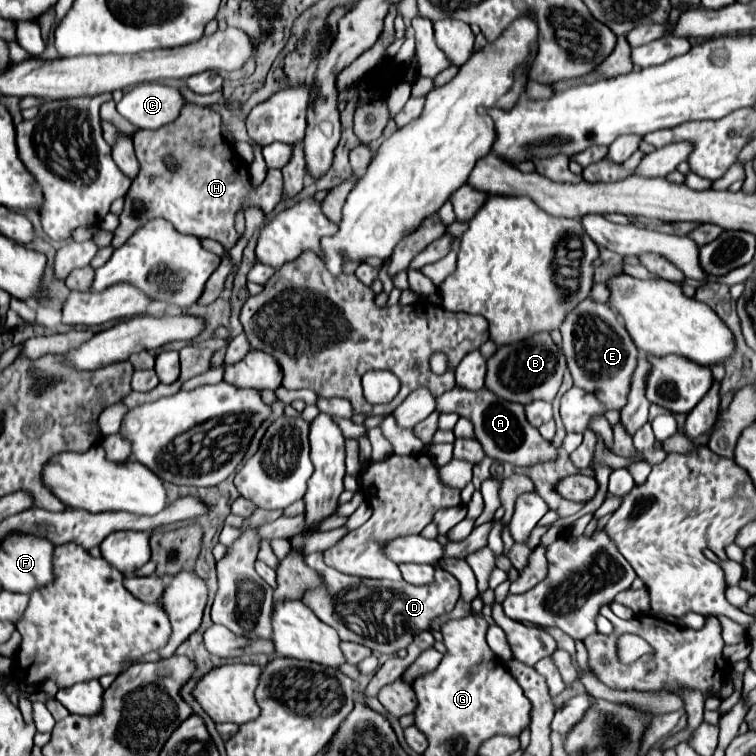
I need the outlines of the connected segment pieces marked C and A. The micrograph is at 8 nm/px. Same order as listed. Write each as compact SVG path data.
M137 84L117 104L117 112L129 120L131 124L145 128L145 130L157 130L159 126L165 126L167 122L173 122L181 108L185 106L183 94L165 84Z
M453 388L435 400L435 412L439 412L439 414L455 412L457 416L471 420L475 426L475 436L479 438L485 454L493 460L511 462L515 466L535 466L535 464L549 462L549 460L555 462L559 458L559 452L553 446L553 442L545 440L539 434L539 430L527 422L521 404L507 402L507 400L491 394L487 388L475 390L475 392Z

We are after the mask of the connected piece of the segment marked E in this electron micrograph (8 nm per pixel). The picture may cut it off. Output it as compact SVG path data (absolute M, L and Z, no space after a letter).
M591 298L583 300L561 324L563 352L575 386L593 394L605 410L621 410L627 404L631 376L637 366L639 352L631 342L625 326L617 320L607 304L597 304Z

